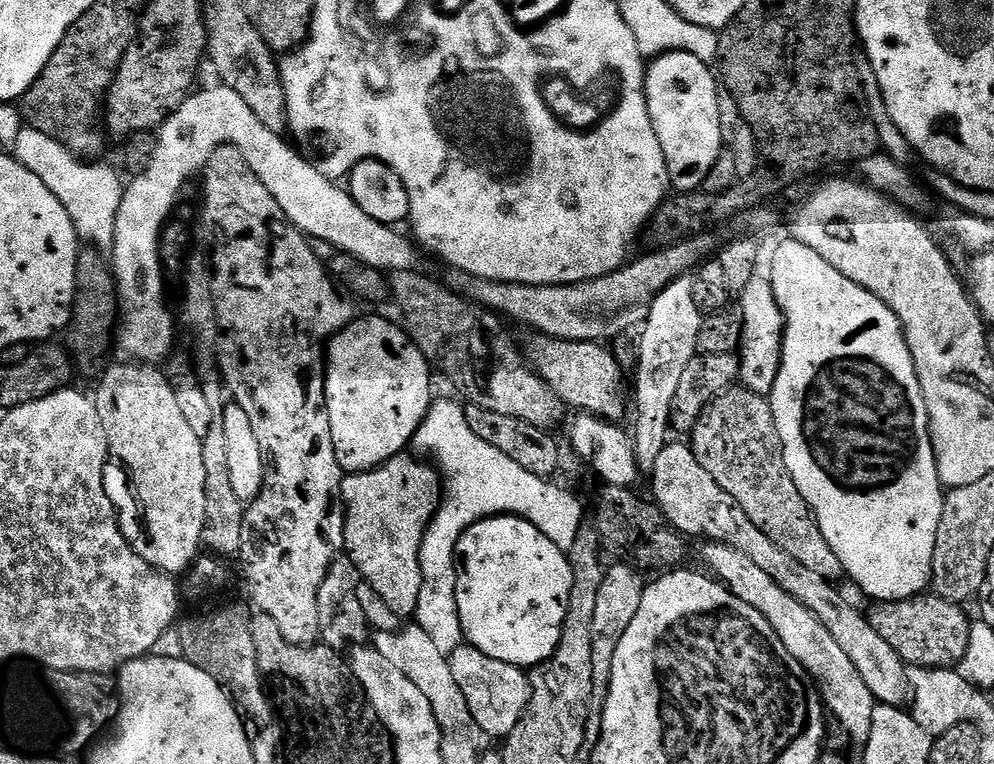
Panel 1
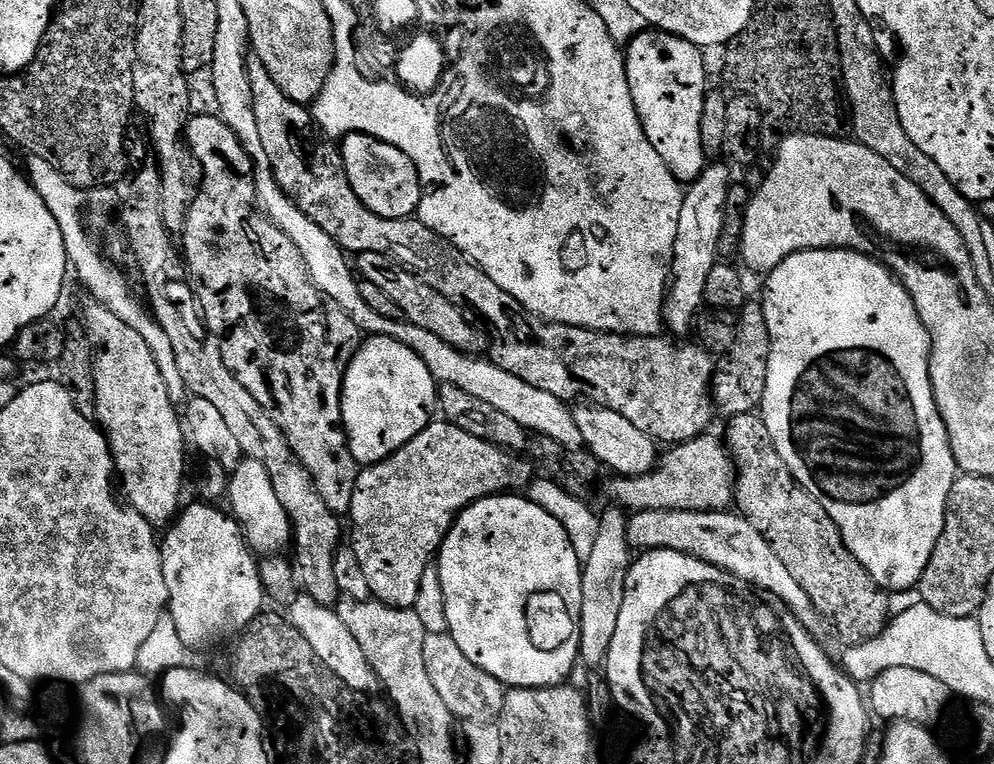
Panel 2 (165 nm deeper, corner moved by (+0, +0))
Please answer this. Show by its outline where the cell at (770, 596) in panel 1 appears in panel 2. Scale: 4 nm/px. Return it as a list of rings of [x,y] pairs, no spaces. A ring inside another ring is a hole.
[[[650,510],[632,512],[628,520],[628,545],[637,553],[649,550],[674,550],[718,566],[742,578],[760,592],[774,594],[798,618],[808,632],[819,633],[822,617],[810,602],[810,596],[798,586],[794,574],[786,570],[778,554],[770,550],[770,542],[744,516],[732,510],[722,512],[679,512],[678,510]]]

